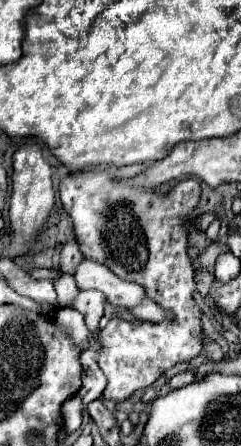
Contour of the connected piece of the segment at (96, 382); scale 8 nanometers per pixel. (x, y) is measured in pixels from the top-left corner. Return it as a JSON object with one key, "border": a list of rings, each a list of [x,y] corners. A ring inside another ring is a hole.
{"border":[[[89,346],[89,350],[85,350],[85,354],[81,354],[81,368],[83,368],[81,380],[83,380],[83,386],[77,394],[81,396],[81,402],[83,402],[83,414],[85,414],[87,404],[97,400],[103,394],[105,386],[107,386],[107,378],[101,372],[101,368],[97,366],[95,358],[97,358],[97,346]]]}

